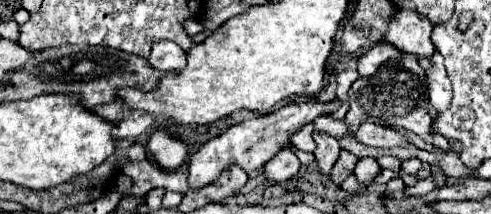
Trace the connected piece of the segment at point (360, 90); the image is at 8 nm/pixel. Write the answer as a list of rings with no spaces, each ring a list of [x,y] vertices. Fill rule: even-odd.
[[[405,55],[403,59],[393,59],[391,63],[385,63],[375,75],[371,77],[359,77],[351,89],[349,89],[349,113],[345,119],[357,127],[363,121],[393,125],[393,127],[409,127],[407,131],[413,131],[417,137],[421,137],[425,143],[431,143],[435,147],[441,147],[449,151],[449,143],[443,135],[433,133],[433,117],[429,115],[429,85],[425,73],[417,75],[413,73],[413,55]]]

